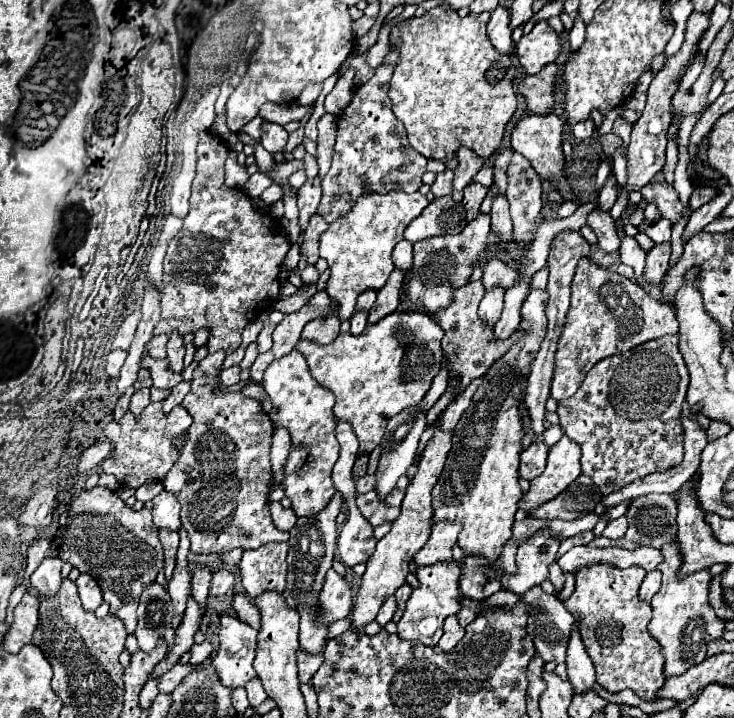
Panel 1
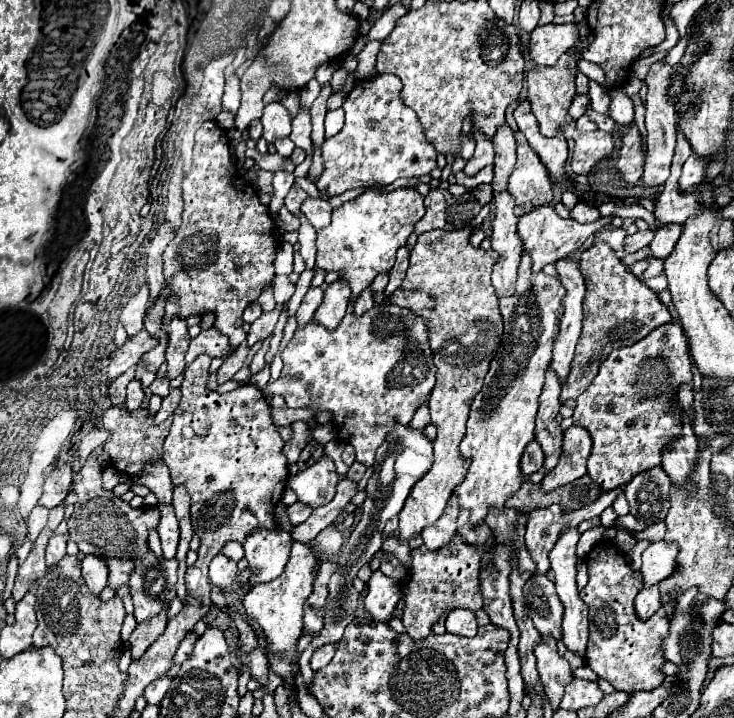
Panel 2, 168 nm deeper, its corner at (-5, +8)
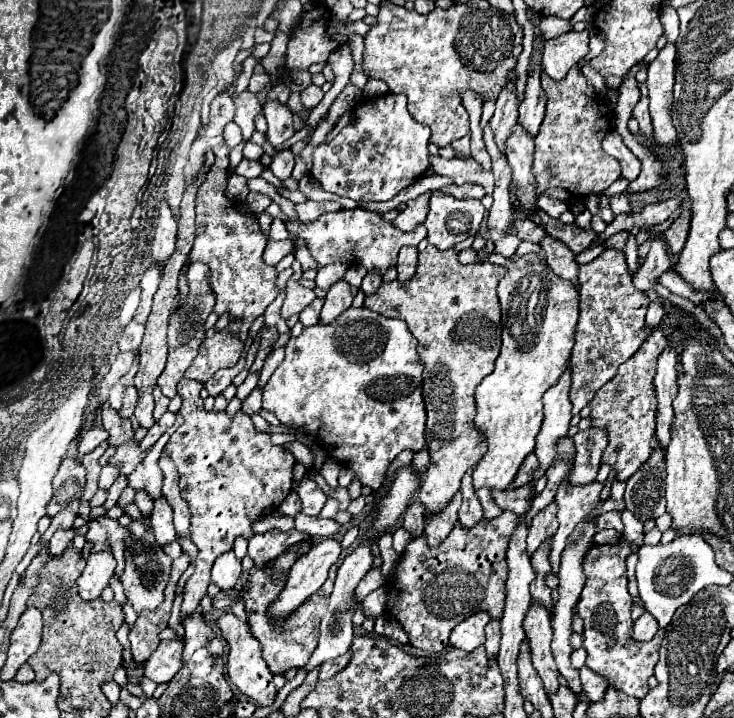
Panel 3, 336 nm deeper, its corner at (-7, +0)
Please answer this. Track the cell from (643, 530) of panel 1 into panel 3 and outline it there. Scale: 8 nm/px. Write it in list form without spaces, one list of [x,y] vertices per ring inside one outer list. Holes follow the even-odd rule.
[[[654,445],[654,453],[632,475],[632,479],[626,481],[626,493],[624,493],[626,509],[640,521],[658,519],[666,513],[664,509],[664,451]]]

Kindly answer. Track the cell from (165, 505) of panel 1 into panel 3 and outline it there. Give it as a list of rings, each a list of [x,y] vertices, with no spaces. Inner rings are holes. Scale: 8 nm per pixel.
[[[178,413],[175,424],[170,427],[153,447],[148,451],[148,455],[144,457],[144,461],[136,467],[136,471],[132,475],[128,475],[128,485],[136,491],[146,491],[152,499],[162,497],[162,481],[164,475],[158,467],[158,459],[169,441],[172,434],[184,422],[183,417]]]

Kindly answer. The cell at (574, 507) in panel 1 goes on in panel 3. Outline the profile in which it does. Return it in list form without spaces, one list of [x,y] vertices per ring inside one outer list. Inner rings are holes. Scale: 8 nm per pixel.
[[[526,485],[526,487],[510,487],[508,491],[492,491],[494,495],[494,503],[500,507],[500,509],[508,509],[512,513],[516,513],[518,517],[522,517],[528,509],[530,509],[530,503],[534,501],[536,497],[536,491],[532,485]]]

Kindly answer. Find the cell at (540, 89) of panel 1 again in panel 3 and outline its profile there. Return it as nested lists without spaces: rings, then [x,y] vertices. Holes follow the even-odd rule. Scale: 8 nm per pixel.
[[[572,67],[572,71],[568,71],[568,75],[562,81],[554,81],[542,73],[542,89],[546,91],[548,105],[546,105],[546,117],[534,139],[536,151],[534,151],[534,165],[532,165],[532,173],[536,175],[538,195],[542,191],[546,191],[548,187],[562,187],[580,197],[600,195],[606,187],[610,187],[622,175],[618,159],[606,155],[602,149],[604,135],[614,127],[614,113],[612,113],[610,105],[604,99],[596,97],[592,85],[586,81],[586,77],[582,75],[582,71],[578,67]]]

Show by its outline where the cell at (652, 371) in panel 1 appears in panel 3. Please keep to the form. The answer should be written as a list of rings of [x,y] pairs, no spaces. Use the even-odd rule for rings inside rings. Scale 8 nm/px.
[[[660,327],[642,343],[640,351],[620,365],[614,379],[600,387],[594,399],[588,403],[592,427],[608,431],[608,447],[604,449],[602,463],[608,463],[616,471],[616,481],[628,481],[652,455],[652,443],[656,433],[656,393],[652,391],[652,375],[656,373],[656,359],[664,347],[672,347],[670,339]]]

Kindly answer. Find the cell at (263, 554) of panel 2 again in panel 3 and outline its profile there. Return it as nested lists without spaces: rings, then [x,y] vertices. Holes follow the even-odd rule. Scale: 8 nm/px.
[[[296,529],[282,533],[282,531],[266,531],[260,535],[254,535],[248,541],[248,557],[252,557],[254,567],[264,567],[270,561],[274,561],[278,555],[282,555],[288,547],[292,547],[294,543],[306,539],[306,533],[300,533]]]

